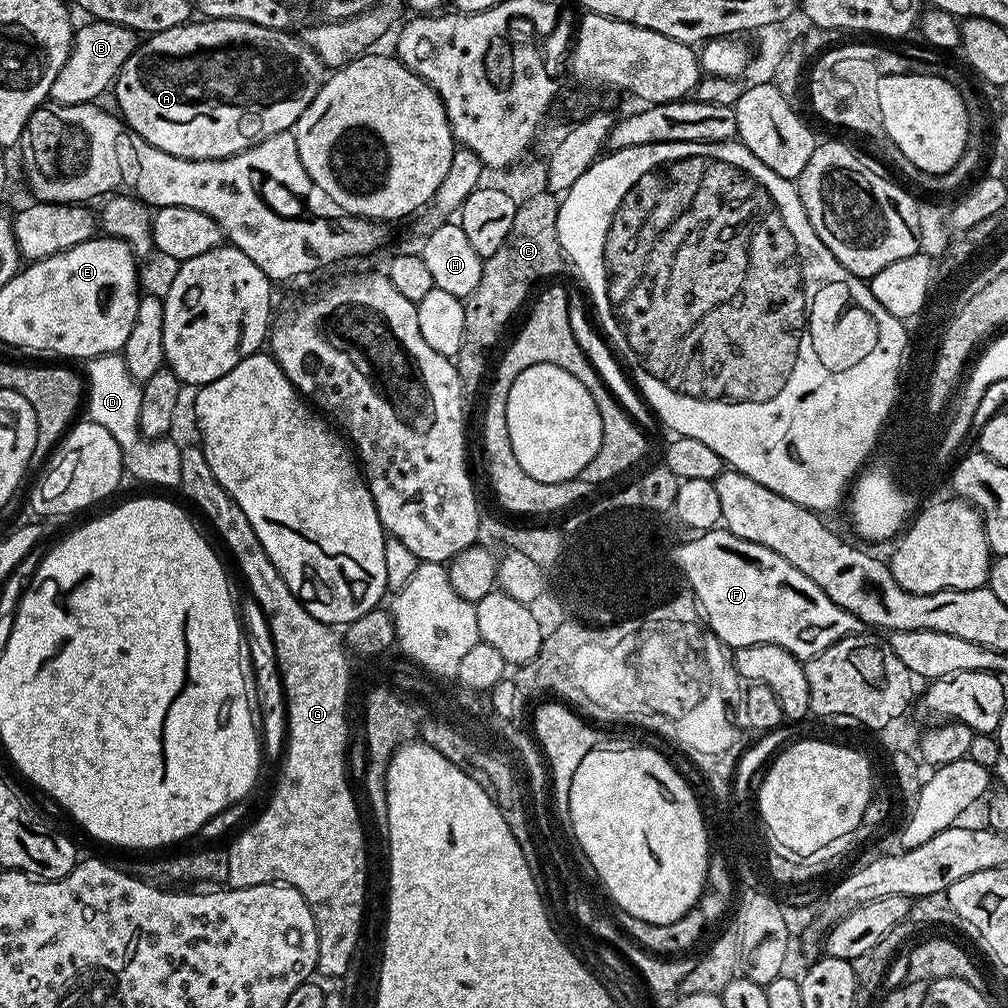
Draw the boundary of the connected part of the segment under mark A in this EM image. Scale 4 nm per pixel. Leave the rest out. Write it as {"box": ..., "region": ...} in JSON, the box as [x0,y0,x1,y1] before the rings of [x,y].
{"box":[114,19,326,160],"region":[[[197,19],[195,22],[179,24],[170,30],[162,30],[149,35],[148,40],[139,45],[132,57],[120,68],[116,76],[114,93],[116,92],[116,104],[119,115],[125,124],[148,143],[158,150],[166,150],[166,154],[174,154],[178,158],[190,158],[191,160],[221,160],[230,158],[247,148],[253,148],[258,142],[270,138],[279,132],[295,129],[298,118],[302,118],[302,110],[314,102],[318,90],[326,79],[326,65],[320,61],[318,54],[304,43],[299,35],[291,36],[291,31],[270,26],[258,26],[254,22],[238,22],[237,20],[206,20]]]}

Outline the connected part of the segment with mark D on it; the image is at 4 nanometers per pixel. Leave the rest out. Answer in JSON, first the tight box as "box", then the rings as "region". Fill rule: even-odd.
{"box":[86,354,180,489],"region":[[[109,354],[93,356],[87,361],[88,380],[86,376],[86,413],[87,419],[98,426],[110,430],[110,438],[118,442],[124,454],[124,466],[129,477],[141,480],[144,484],[157,484],[160,488],[175,489],[180,482],[180,450],[172,438],[148,439],[140,435],[138,414],[142,406],[141,385],[126,370],[123,355]]]}

